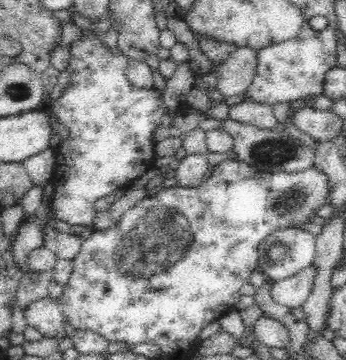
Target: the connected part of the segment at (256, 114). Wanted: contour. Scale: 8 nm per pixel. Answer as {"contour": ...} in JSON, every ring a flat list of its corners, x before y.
{"contour":[[249,99,230,107,229,118,264,130,276,130,279,124,268,104]]}

